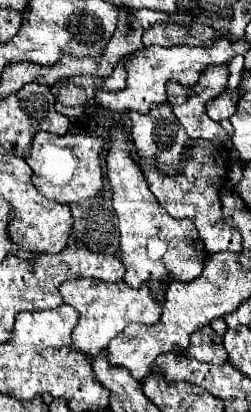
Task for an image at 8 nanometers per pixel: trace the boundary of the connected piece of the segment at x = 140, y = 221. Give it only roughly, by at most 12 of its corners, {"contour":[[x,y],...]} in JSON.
{"contour":[[111,132],[107,178],[123,280],[195,280],[205,246],[157,204]]}

